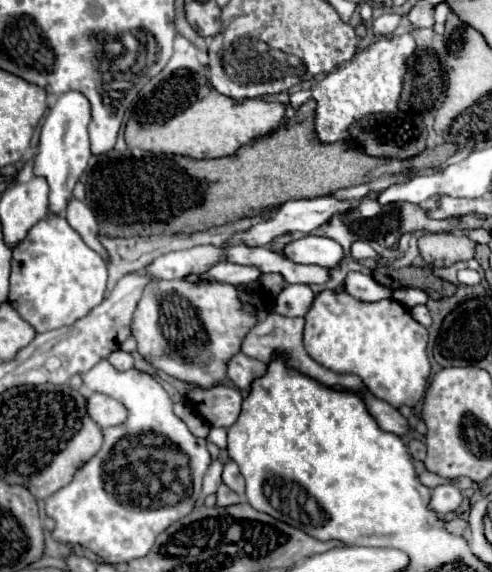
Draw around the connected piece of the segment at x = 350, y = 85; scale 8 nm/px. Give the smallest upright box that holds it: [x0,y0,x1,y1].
[290,34,416,144]

